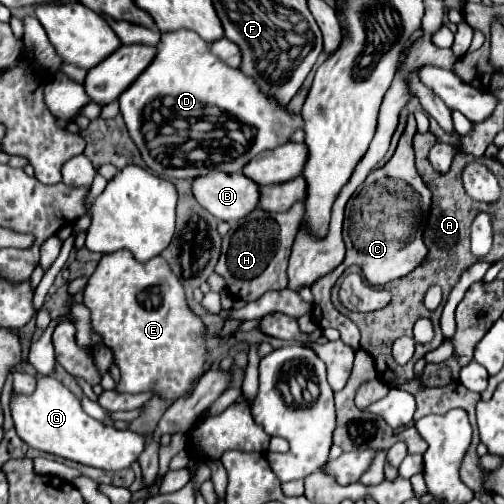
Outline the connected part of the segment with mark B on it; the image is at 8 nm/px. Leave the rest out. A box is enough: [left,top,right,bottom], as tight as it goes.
[192,173,260,221]

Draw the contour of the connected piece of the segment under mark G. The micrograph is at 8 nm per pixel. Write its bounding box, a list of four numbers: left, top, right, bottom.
[10,377,146,471]

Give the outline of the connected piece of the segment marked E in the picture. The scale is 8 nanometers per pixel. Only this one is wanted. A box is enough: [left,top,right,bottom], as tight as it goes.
[84,249,204,399]

